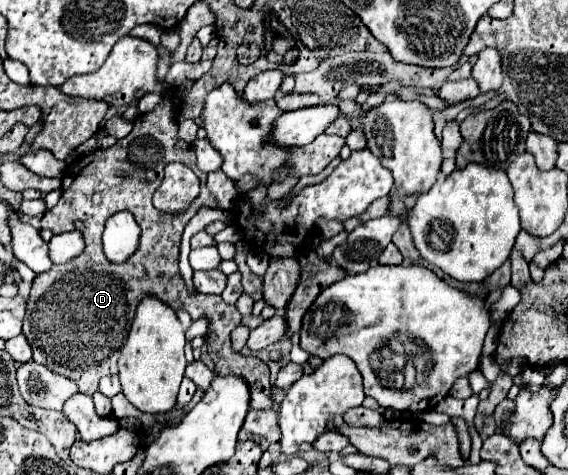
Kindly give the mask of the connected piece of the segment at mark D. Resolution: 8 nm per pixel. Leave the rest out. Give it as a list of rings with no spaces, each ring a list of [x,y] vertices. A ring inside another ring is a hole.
[[[166,100],[154,112],[140,114],[138,120],[134,120],[132,132],[126,138],[118,140],[114,146],[104,150],[98,148],[94,150],[94,154],[78,156],[74,164],[68,164],[62,178],[62,198],[52,210],[48,210],[42,216],[42,228],[60,234],[70,232],[70,222],[82,220],[86,226],[86,230],[82,230],[86,248],[82,256],[78,256],[76,260],[70,260],[68,264],[60,266],[54,264],[52,270],[36,276],[26,306],[24,334],[34,350],[34,360],[38,364],[44,364],[54,372],[60,372],[76,380],[80,392],[92,396],[98,390],[100,378],[118,374],[116,360],[128,336],[136,304],[142,296],[154,294],[162,302],[170,304],[174,310],[186,310],[192,320],[196,320],[202,314],[208,316],[208,352],[214,360],[214,372],[220,376],[236,374],[246,378],[252,394],[250,406],[256,410],[274,408],[276,404],[272,400],[268,364],[260,358],[242,356],[232,350],[230,334],[242,318],[236,306],[226,304],[222,296],[190,296],[178,270],[178,252],[184,226],[198,212],[198,208],[218,206],[206,190],[206,174],[198,174],[202,180],[202,190],[194,202],[194,212],[158,212],[152,204],[156,184],[150,184],[150,170],[162,170],[162,166],[170,162],[182,162],[198,170],[192,146],[184,144],[176,136],[176,132],[178,126],[174,124],[174,102]],[[120,210],[128,210],[136,216],[142,234],[136,254],[128,258],[124,264],[112,264],[106,260],[102,252],[100,236],[106,218]]]

